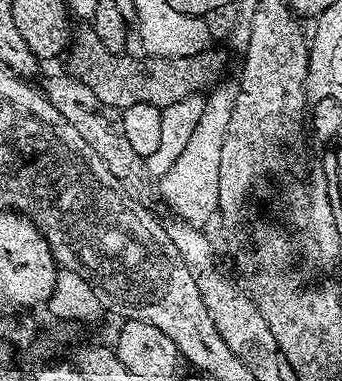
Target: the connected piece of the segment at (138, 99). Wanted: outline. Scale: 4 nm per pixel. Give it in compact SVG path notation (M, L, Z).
M90 26L75 32L66 52L67 75L82 82L100 102L121 110L136 103L148 103L158 109L179 102L191 95L204 94L221 83L224 56L220 52L205 50L189 56L128 56L109 51Z

